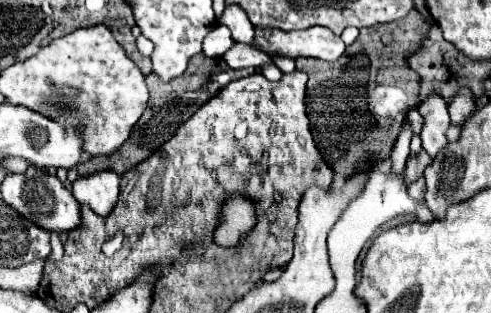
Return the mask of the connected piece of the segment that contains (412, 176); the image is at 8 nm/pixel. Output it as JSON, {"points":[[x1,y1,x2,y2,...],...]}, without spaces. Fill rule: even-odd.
{"points":[[422,150,418,156,414,156,414,158,408,158,408,164,406,164,406,180,408,182,414,182,422,172,424,172,424,168,433,162,433,159,426,154,426,150]]}

